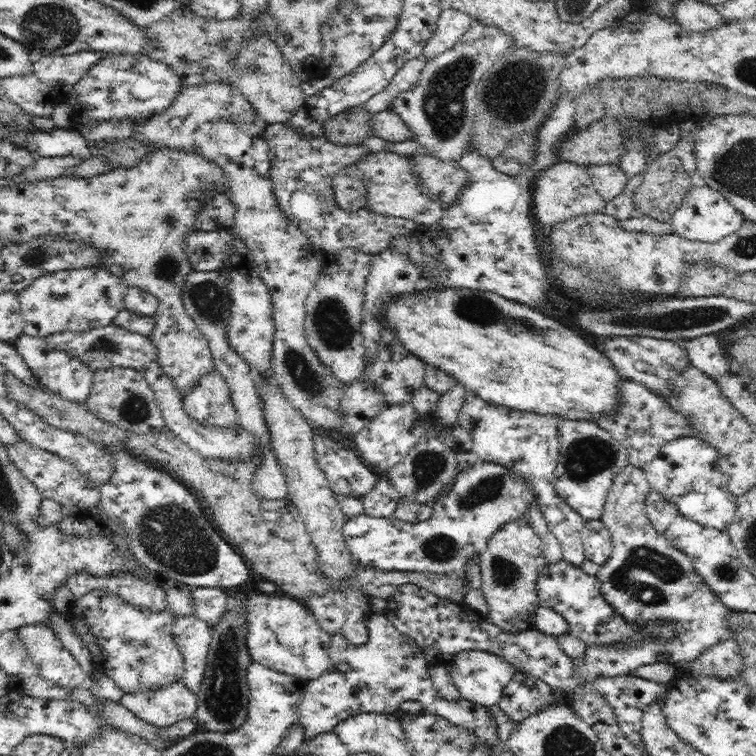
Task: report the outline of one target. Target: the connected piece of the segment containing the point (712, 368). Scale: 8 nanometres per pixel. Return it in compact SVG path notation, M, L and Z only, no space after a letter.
M712 334L689 339L683 344L691 364L715 380L730 373L730 360L724 355L720 342L720 334Z

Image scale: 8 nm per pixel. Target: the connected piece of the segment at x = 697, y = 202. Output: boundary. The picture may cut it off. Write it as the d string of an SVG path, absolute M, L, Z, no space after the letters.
M690 185L690 190L682 205L673 214L671 224L673 232L683 238L698 240L699 242L718 242L728 234L736 232L746 218L741 212L736 211L727 199L708 185L697 188Z

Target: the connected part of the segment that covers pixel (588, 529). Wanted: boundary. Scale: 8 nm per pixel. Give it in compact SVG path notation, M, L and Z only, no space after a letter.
M601 519L586 521L584 528L581 528L580 538L588 560L602 566L610 558L613 543Z

